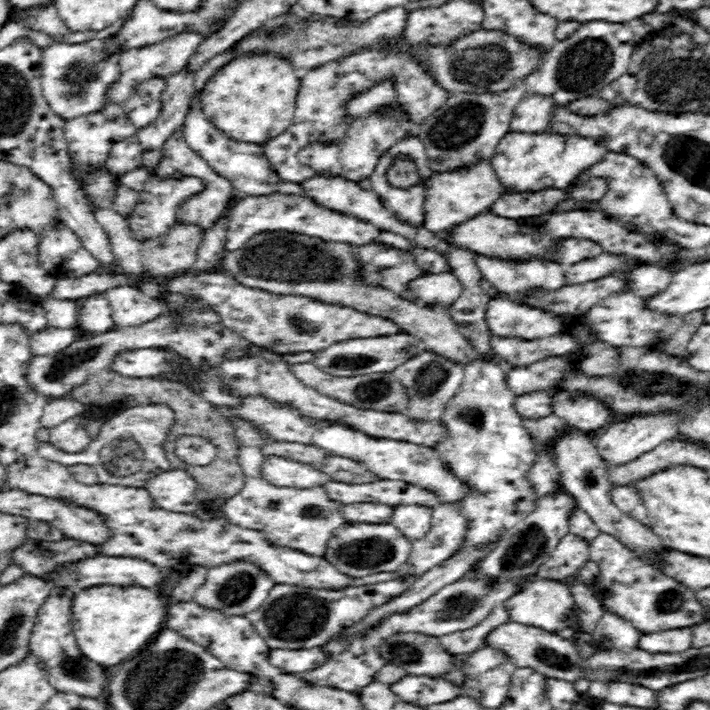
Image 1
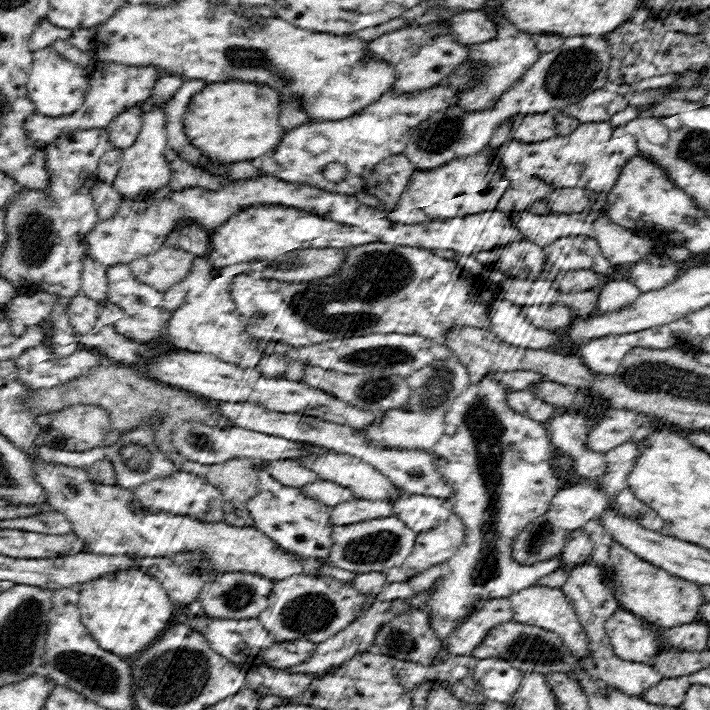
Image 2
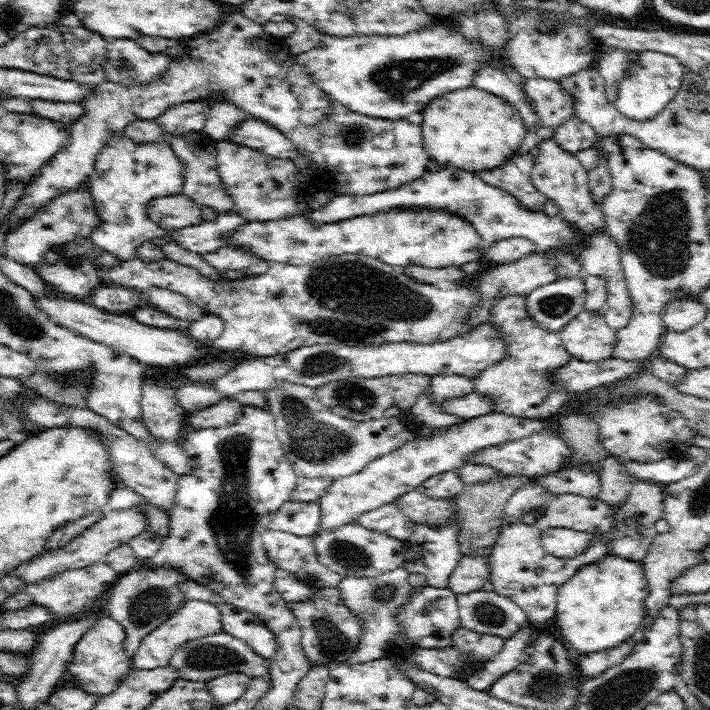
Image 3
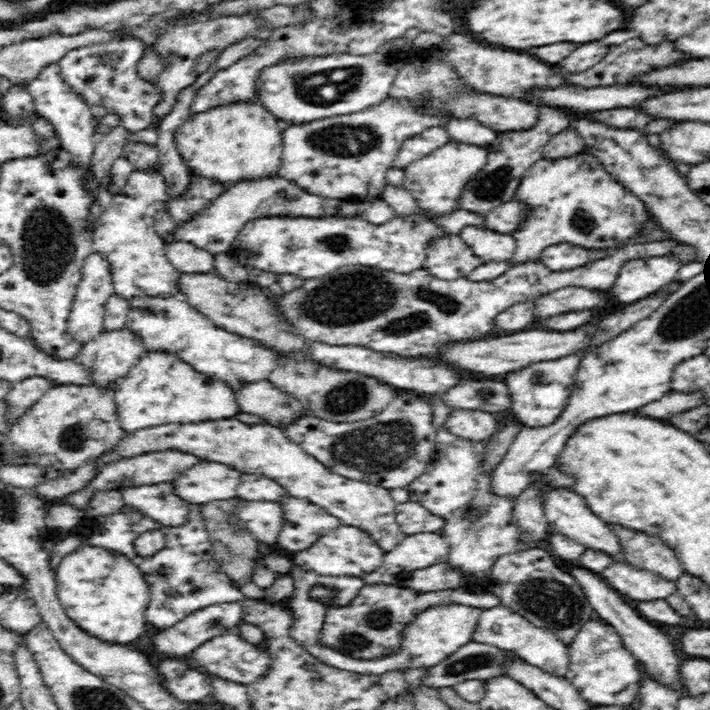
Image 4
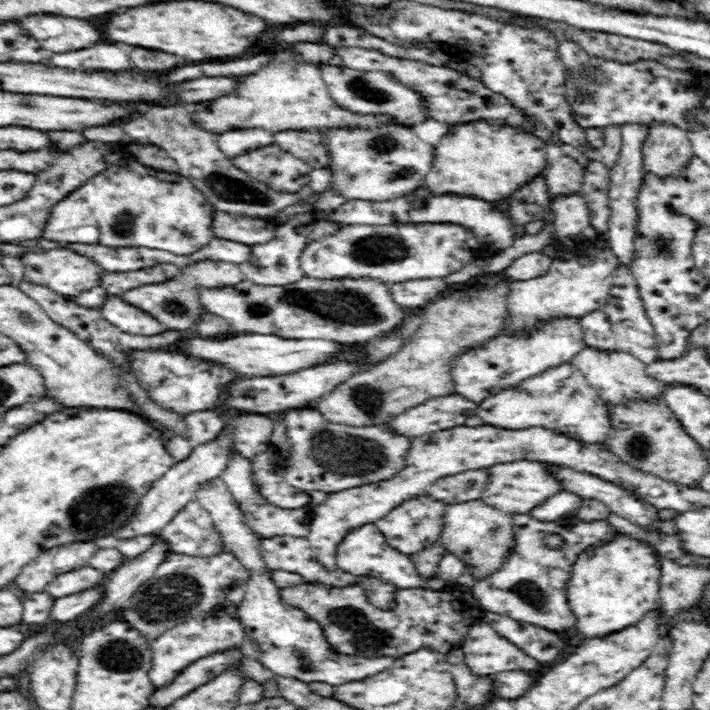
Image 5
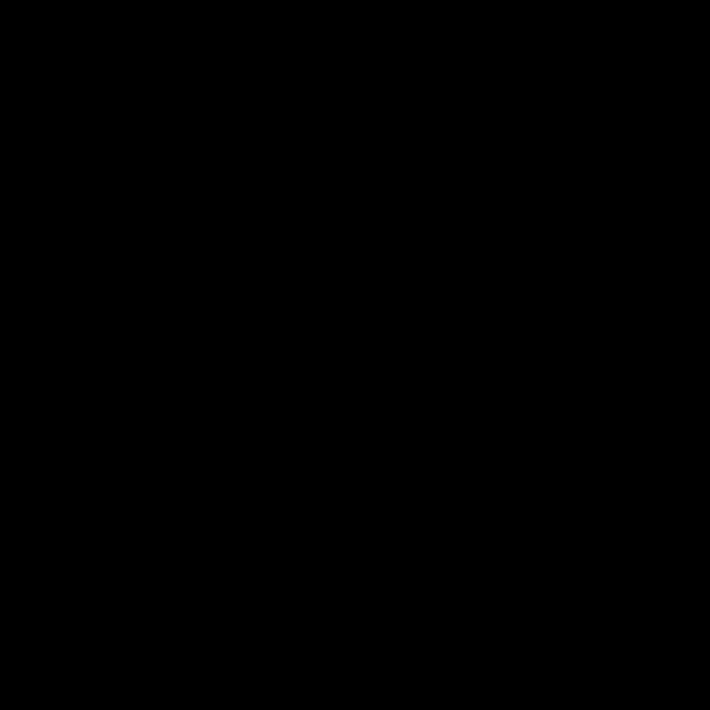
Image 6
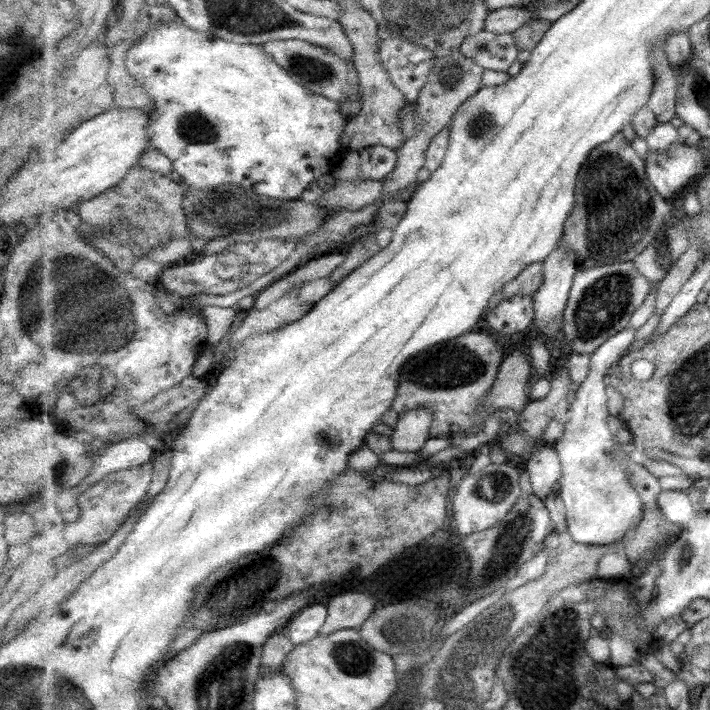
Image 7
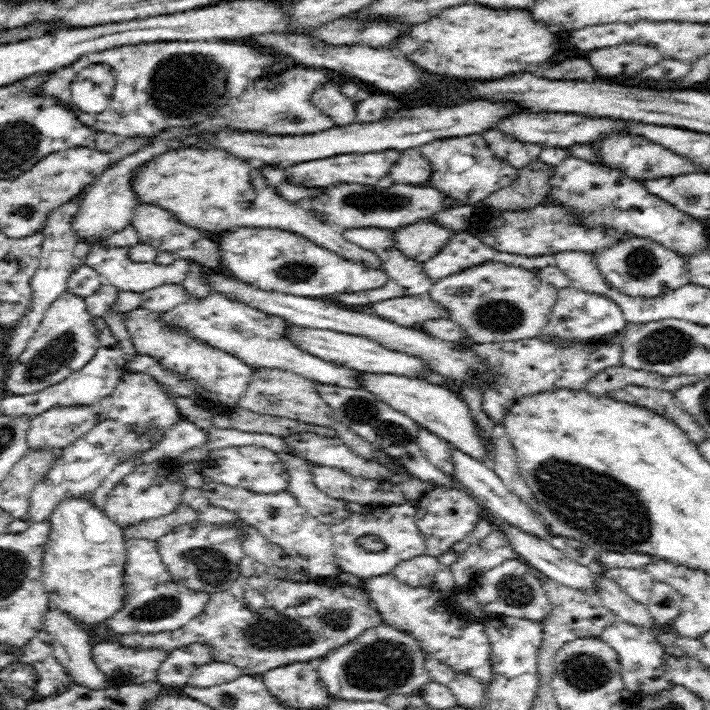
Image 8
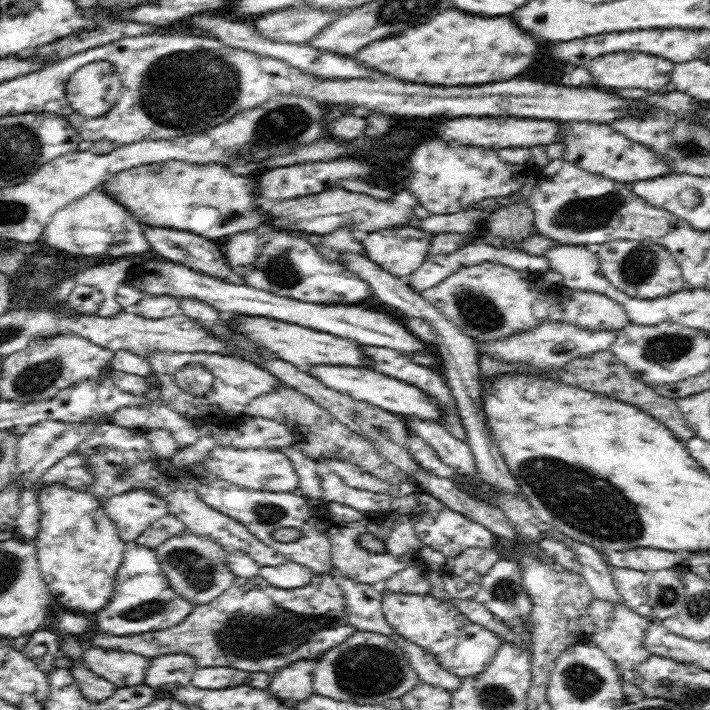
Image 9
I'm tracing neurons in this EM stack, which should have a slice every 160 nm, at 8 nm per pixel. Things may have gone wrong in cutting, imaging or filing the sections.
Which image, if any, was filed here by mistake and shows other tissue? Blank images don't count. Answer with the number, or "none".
7

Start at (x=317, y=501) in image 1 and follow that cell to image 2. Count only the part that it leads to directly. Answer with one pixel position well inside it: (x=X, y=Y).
(x=295, y=522)

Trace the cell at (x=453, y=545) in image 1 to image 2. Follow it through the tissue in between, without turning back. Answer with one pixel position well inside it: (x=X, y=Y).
(x=436, y=547)

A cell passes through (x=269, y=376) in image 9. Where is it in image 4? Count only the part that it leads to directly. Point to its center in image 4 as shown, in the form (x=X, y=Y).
(x=126, y=235)

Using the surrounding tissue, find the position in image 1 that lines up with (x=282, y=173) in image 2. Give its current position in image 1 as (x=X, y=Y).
(x=295, y=167)

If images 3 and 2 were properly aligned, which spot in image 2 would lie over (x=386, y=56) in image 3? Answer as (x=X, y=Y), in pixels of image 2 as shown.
(x=310, y=62)

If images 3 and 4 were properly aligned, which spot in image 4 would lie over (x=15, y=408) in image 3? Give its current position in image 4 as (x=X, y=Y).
(x=694, y=408)

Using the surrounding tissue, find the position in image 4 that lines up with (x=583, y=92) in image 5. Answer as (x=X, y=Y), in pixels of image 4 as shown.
(x=126, y=92)

